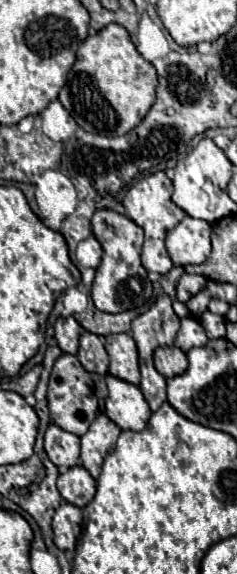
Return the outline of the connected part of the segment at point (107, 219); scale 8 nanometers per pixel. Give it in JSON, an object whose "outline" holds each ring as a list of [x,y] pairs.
{"outline":[[[98,209],[92,217],[92,231],[104,249],[96,279],[92,283],[92,301],[100,311],[122,313],[128,309],[142,307],[152,297],[152,283],[146,269],[140,263],[140,249],[144,243],[144,231],[126,215],[112,209]]]}

